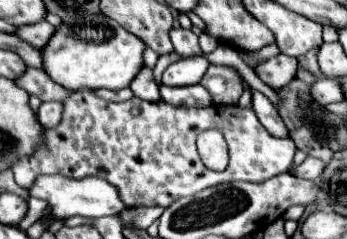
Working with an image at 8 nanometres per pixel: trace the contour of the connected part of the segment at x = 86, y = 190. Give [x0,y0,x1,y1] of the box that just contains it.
[29,175,127,219]

